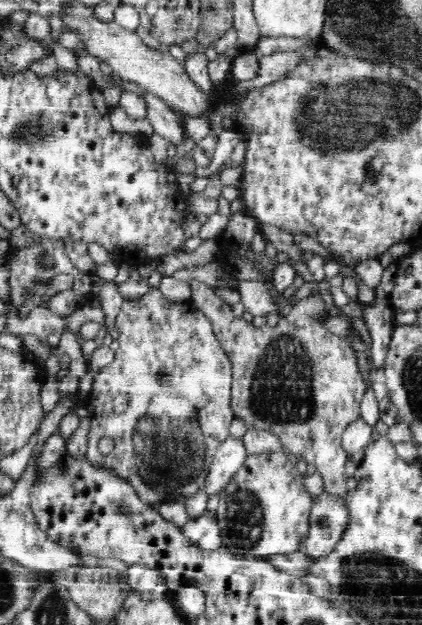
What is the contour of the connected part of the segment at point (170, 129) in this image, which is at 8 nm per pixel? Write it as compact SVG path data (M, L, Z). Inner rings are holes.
M147 91L140 95L140 101L144 102L145 119L152 125L153 132L172 141L174 145L186 138L183 133L183 120L164 103L164 100Z

